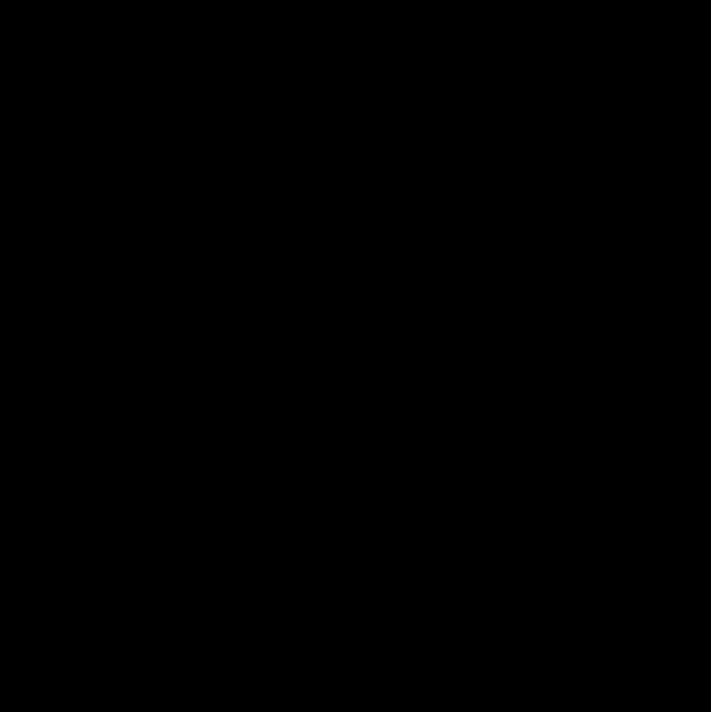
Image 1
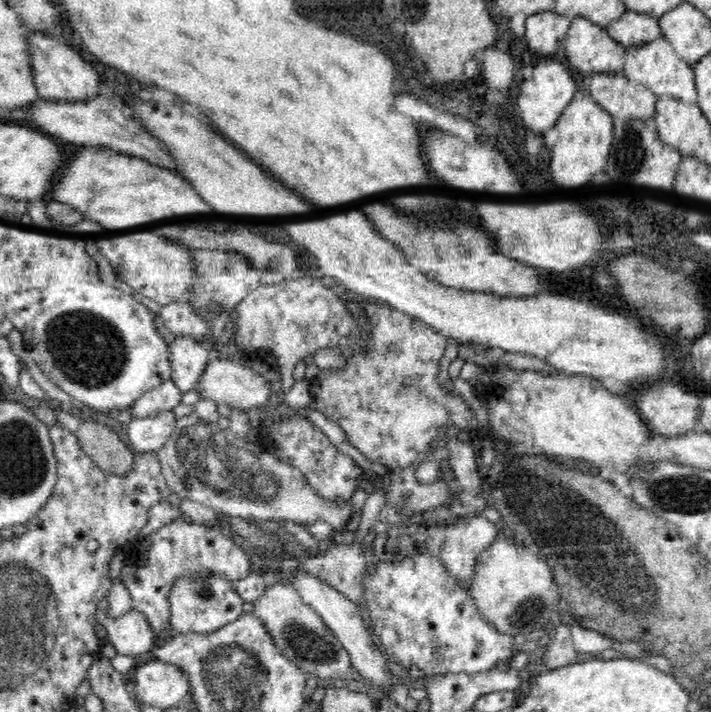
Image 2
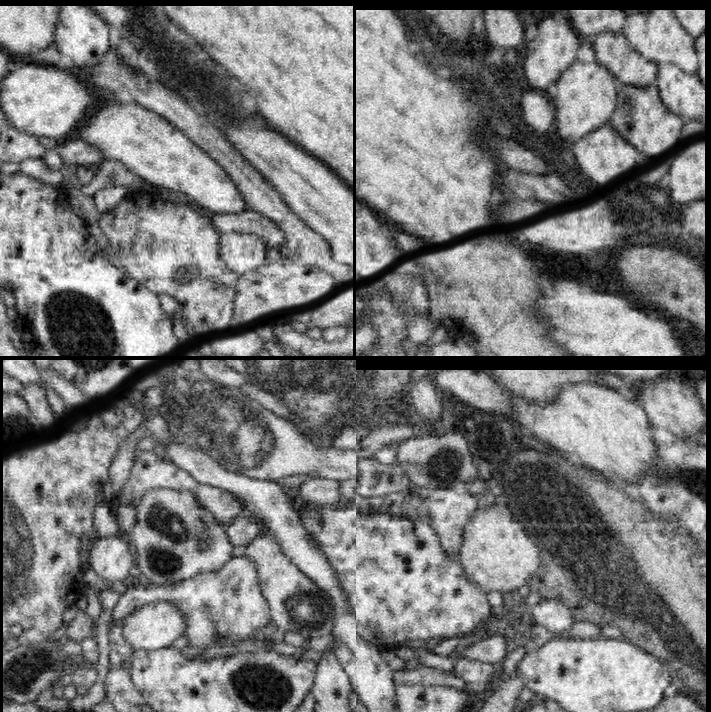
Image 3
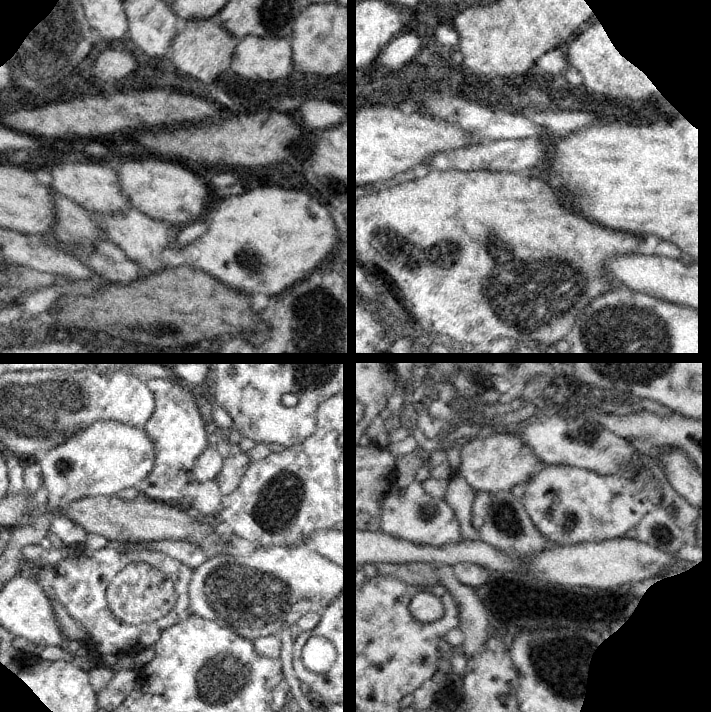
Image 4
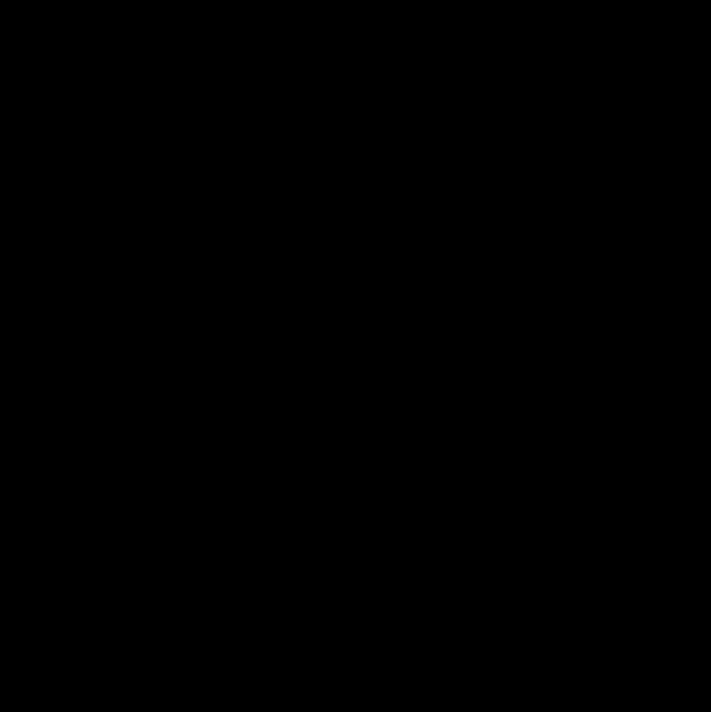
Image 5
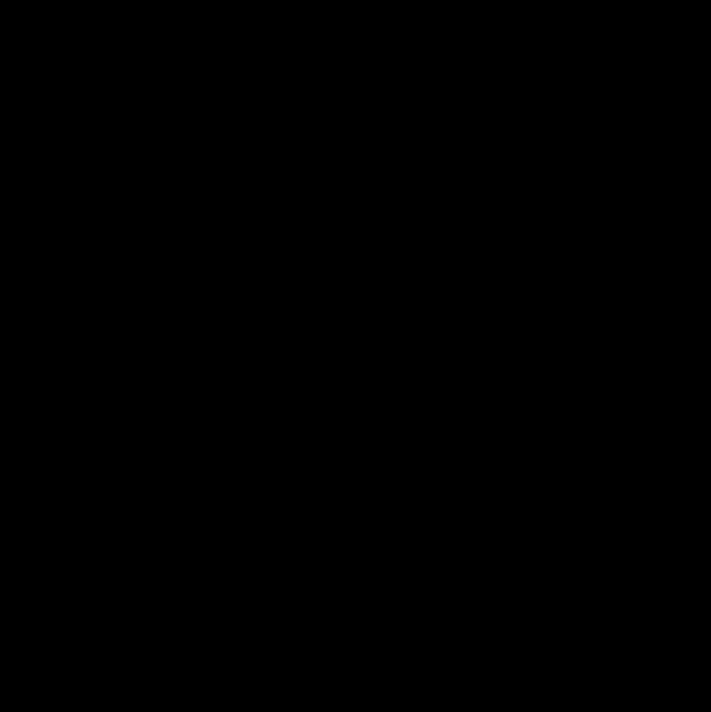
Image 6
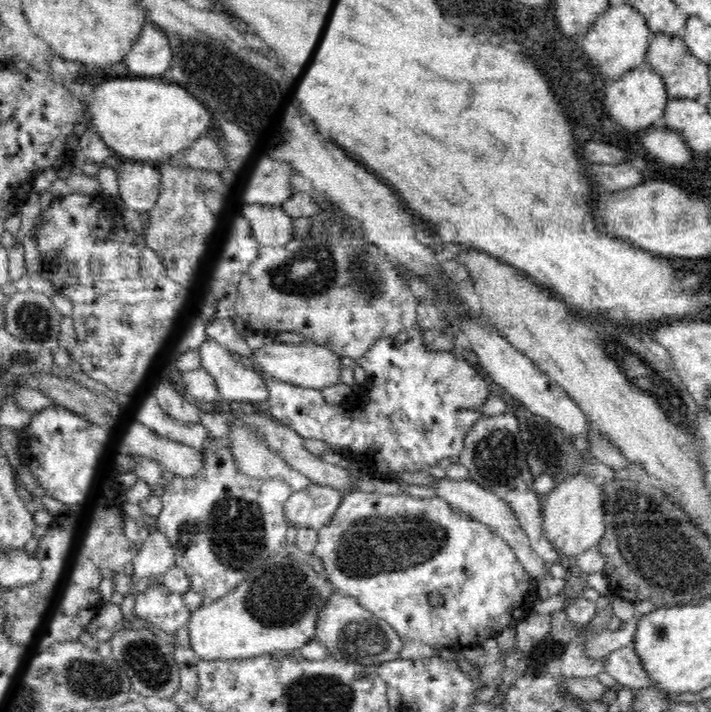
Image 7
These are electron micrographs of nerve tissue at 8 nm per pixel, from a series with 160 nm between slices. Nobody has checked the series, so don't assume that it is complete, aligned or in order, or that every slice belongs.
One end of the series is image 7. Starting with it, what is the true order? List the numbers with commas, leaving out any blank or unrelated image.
7, 3, 2, 4

